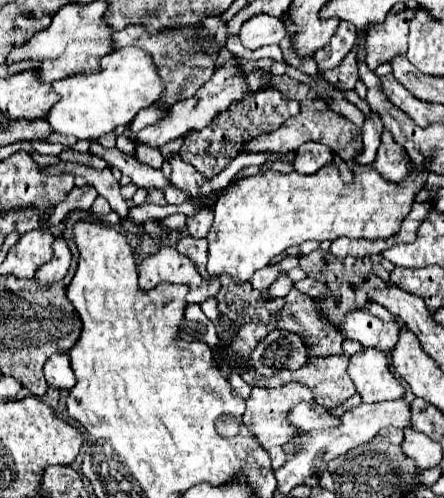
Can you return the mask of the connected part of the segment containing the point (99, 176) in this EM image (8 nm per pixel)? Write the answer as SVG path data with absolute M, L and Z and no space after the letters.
M59 162L59 164L51 164L51 166L43 166L41 168L43 174L73 174L73 176L83 176L89 184L93 184L93 188L107 198L107 202L111 204L111 208L121 216L127 218L129 206L123 200L123 196L119 194L119 182L113 178L111 168L103 168L103 170L95 170L83 164L73 164L73 162Z

